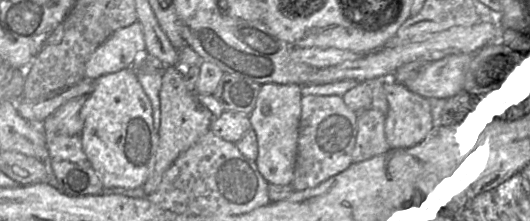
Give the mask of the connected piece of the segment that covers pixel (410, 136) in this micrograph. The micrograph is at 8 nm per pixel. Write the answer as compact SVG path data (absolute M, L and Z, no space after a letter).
M394 79L384 81L388 100L385 136L391 149L412 148L433 130L429 100L410 91Z

